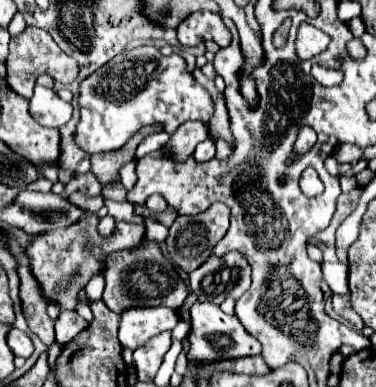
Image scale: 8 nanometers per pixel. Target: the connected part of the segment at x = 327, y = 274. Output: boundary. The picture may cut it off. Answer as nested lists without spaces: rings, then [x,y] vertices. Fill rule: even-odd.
[[[322,263],[323,277],[332,293],[339,295],[349,294],[348,266],[342,263]]]

